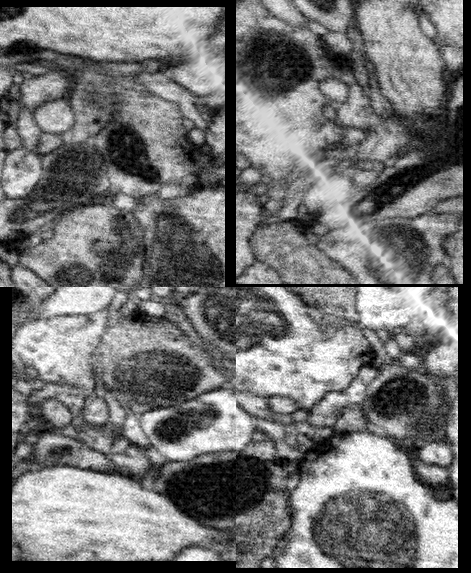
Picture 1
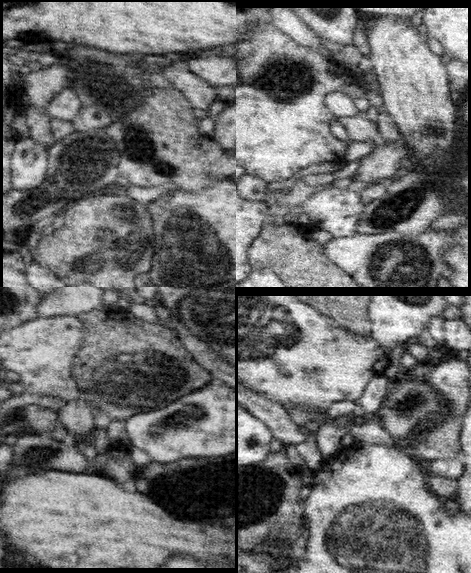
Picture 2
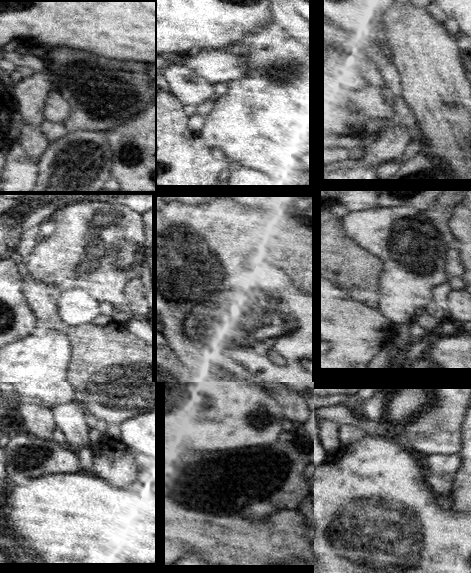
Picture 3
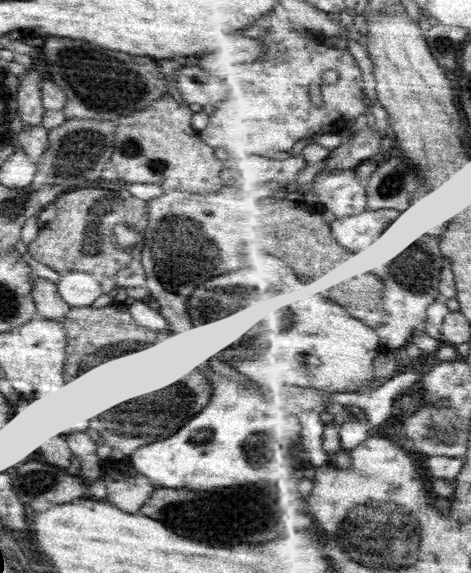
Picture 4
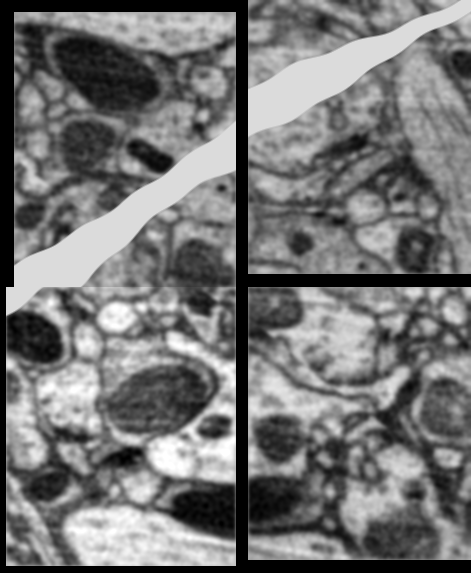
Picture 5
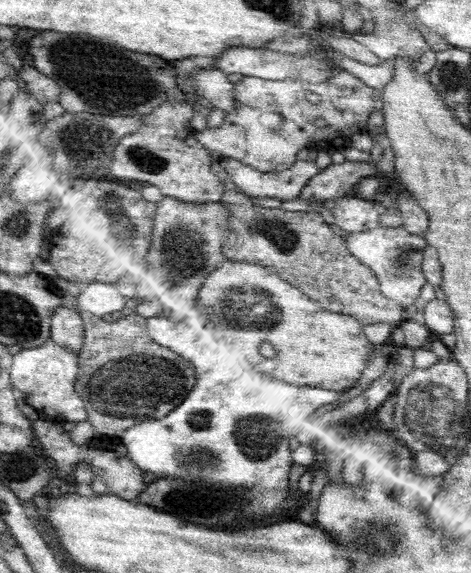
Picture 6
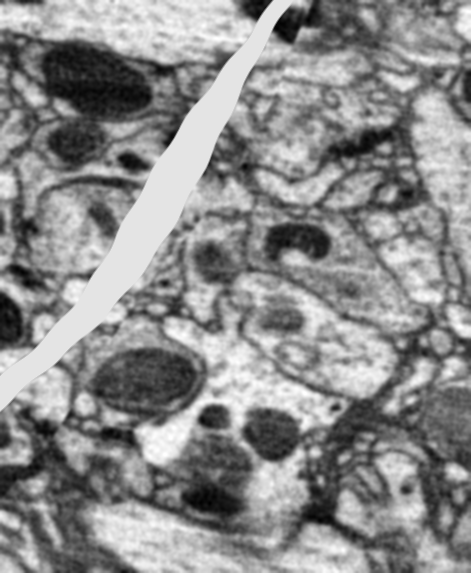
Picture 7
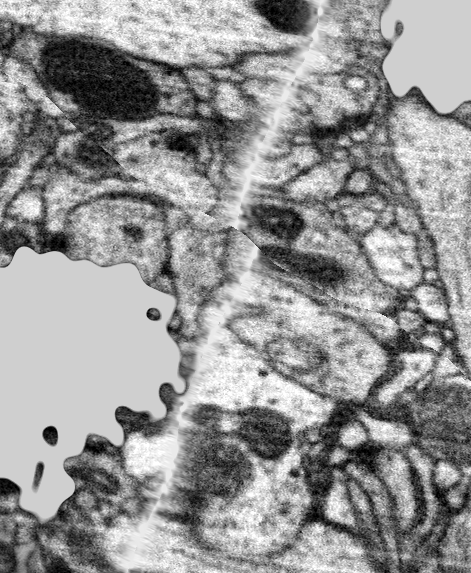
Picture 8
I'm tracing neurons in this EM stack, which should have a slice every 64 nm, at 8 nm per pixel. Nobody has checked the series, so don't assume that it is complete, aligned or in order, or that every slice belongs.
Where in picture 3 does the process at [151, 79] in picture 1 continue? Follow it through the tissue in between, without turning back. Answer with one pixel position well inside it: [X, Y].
[191, 90]

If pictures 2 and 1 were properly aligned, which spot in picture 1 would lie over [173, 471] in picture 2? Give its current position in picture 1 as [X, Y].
[189, 469]

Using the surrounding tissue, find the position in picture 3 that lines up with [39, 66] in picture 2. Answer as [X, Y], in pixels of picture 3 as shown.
[32, 71]

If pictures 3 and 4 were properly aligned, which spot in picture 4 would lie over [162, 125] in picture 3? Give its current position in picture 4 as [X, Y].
[165, 124]

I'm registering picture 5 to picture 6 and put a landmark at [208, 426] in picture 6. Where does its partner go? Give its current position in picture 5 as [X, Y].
[223, 433]

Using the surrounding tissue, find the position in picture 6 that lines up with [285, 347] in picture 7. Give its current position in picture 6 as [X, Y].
[260, 341]

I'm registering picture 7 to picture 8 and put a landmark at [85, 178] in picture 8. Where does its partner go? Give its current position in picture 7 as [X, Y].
[59, 163]

